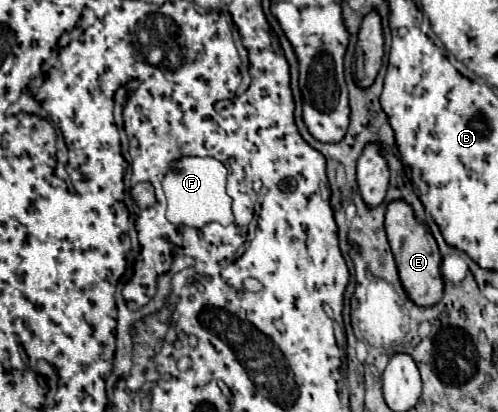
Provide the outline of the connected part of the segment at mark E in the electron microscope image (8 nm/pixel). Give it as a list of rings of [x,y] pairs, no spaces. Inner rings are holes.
[[[390,202],[388,204],[388,212],[386,212],[386,234],[388,234],[388,242],[398,266],[398,274],[400,274],[400,282],[408,294],[408,298],[416,304],[416,306],[434,306],[440,302],[442,292],[444,292],[444,280],[440,274],[440,252],[438,246],[432,238],[432,234],[428,234],[426,226],[420,224],[414,218],[412,208],[406,202]]]

